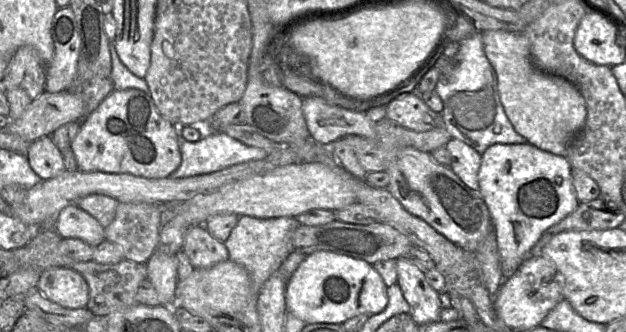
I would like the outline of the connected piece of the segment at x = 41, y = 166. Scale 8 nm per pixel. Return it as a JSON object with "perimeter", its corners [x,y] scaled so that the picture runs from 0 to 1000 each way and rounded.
{"perimeter":[[[69,410],[50,428],[43,452],[43,479],[65,539],[89,533],[105,509],[101,467],[81,410]]]}

